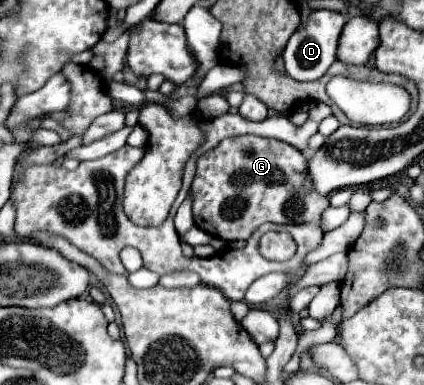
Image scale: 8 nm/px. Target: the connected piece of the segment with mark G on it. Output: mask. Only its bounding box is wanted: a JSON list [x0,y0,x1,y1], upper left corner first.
[191,135,329,241]

